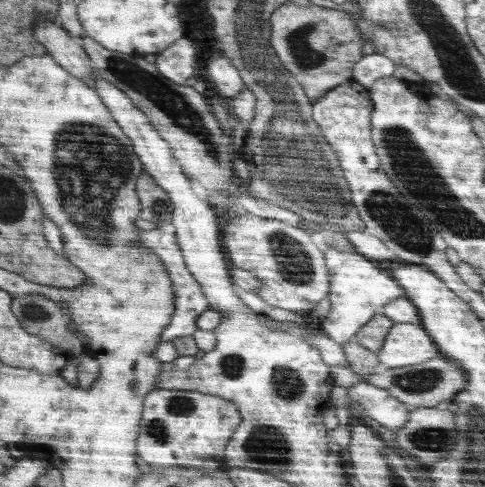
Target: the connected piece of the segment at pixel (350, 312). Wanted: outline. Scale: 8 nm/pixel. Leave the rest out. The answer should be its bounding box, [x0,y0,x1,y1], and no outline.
[321,246,406,345]

